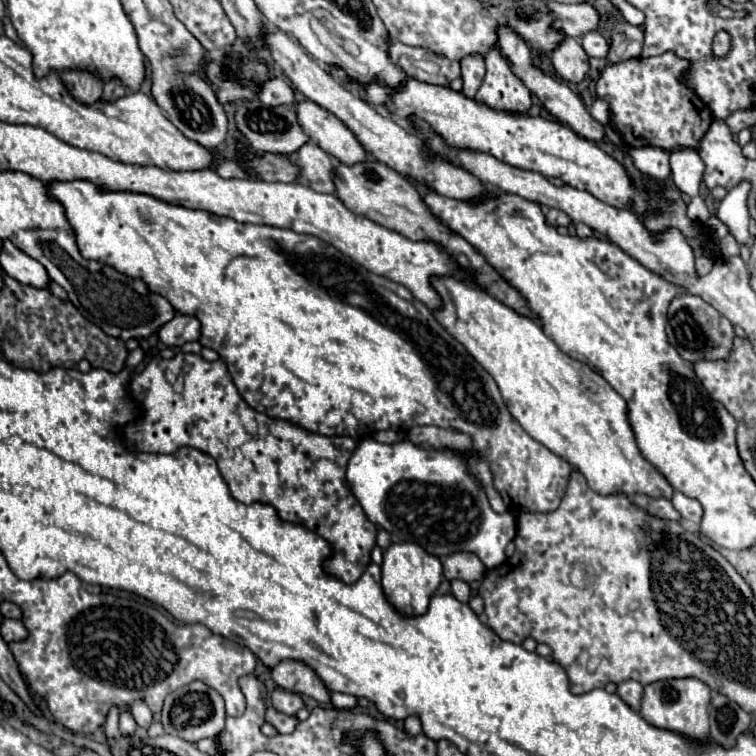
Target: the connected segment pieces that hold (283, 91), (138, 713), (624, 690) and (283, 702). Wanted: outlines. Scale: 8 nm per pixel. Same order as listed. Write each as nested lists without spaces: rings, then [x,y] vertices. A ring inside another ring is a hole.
[[[272,76],[272,80],[268,80],[268,84],[264,84],[264,88],[260,88],[260,96],[258,98],[266,106],[294,104],[294,90],[292,90],[292,86],[284,78]]]
[[[140,700],[134,702],[134,706],[130,708],[130,714],[134,716],[134,720],[136,720],[136,724],[140,728],[148,728],[152,724],[152,712],[150,712],[150,708],[144,702],[140,702]]]
[[[626,680],[618,684],[618,696],[632,708],[632,710],[640,710],[642,704],[642,694],[644,694],[644,686],[640,682],[634,680]]]
[[[276,688],[272,692],[272,706],[278,712],[282,712],[282,714],[292,716],[292,714],[296,714],[304,706],[304,702],[302,702],[302,698],[298,694],[288,692],[288,690],[282,690],[282,688]]]

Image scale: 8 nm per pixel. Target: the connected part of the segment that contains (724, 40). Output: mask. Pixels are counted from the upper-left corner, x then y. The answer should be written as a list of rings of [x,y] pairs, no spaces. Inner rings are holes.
[[[724,30],[716,32],[712,52],[714,52],[716,58],[722,58],[722,56],[726,56],[730,52],[730,34],[728,32],[724,32]]]

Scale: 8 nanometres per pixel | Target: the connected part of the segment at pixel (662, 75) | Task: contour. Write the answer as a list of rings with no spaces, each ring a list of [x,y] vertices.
[[[674,52],[606,64],[596,80],[596,96],[608,102],[610,122],[626,146],[654,146],[666,152],[698,148],[700,138],[712,124],[712,110],[684,84],[688,68],[688,60],[678,58]]]

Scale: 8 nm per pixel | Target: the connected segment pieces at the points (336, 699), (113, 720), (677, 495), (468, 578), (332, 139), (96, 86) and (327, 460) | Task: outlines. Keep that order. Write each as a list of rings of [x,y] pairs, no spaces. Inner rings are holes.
[[[330,692],[330,704],[338,710],[352,710],[358,704],[356,696],[350,694],[340,694],[340,692]]]
[[[116,706],[108,712],[106,724],[104,724],[104,732],[106,732],[108,740],[114,740],[118,736],[118,714],[120,714],[120,710]]]
[[[674,492],[672,504],[674,504],[674,508],[682,514],[684,520],[692,520],[692,522],[696,522],[696,524],[702,520],[702,506],[700,506],[698,500],[688,498],[688,496],[682,494],[682,492]]]
[[[454,552],[442,560],[444,566],[444,576],[448,580],[464,580],[464,582],[476,582],[482,580],[486,574],[484,564],[480,558],[472,552]]]
[[[312,100],[296,102],[296,118],[304,134],[342,164],[362,162],[366,152],[356,136],[328,110]]]
[[[64,70],[60,72],[62,84],[68,88],[70,96],[80,104],[96,104],[102,96],[102,82],[84,70]]]
[[[178,352],[174,358],[164,360],[154,356],[146,370],[134,374],[128,384],[128,394],[142,406],[140,420],[132,420],[132,424],[124,424],[124,446],[136,448],[138,452],[174,452],[182,446],[198,448],[210,454],[230,488],[230,494],[244,502],[262,502],[272,504],[280,520],[288,520],[290,524],[304,524],[310,532],[316,532],[328,544],[332,544],[332,560],[324,564],[332,576],[346,584],[354,584],[360,578],[360,572],[372,562],[370,552],[376,546],[378,528],[364,516],[358,500],[352,496],[346,484],[346,466],[356,450],[358,442],[350,436],[316,436],[316,432],[304,432],[304,428],[296,428],[296,424],[288,420],[270,418],[264,412],[256,412],[250,408],[244,398],[238,394],[232,376],[222,358],[208,362],[200,354],[184,354]]]

